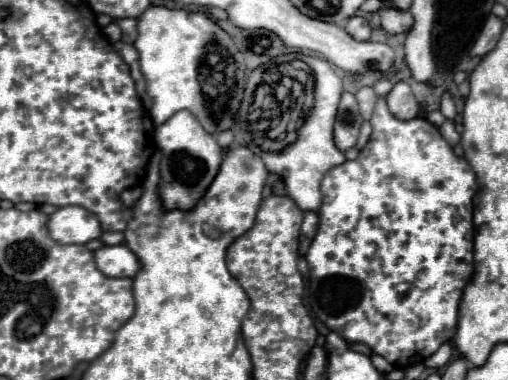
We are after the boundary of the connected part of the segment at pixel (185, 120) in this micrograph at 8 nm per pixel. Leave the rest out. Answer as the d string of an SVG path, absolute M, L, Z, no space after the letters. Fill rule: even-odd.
M186 111L176 113L174 117L170 117L170 121L166 121L166 125L156 127L154 141L156 141L156 147L162 151L160 181L158 181L158 195L162 201L162 209L192 211L198 205L198 201L206 195L224 159L224 153L218 141L214 139L214 135L202 129L202 125L192 113L186 113Z

